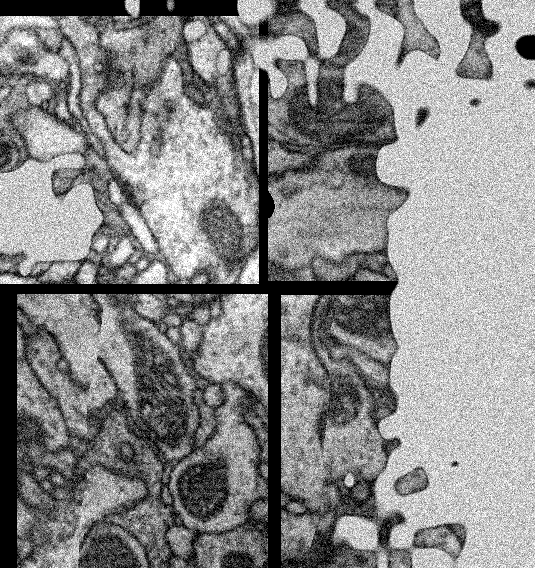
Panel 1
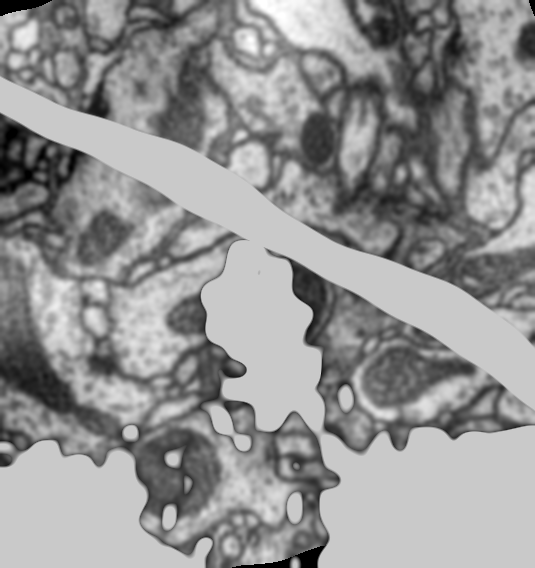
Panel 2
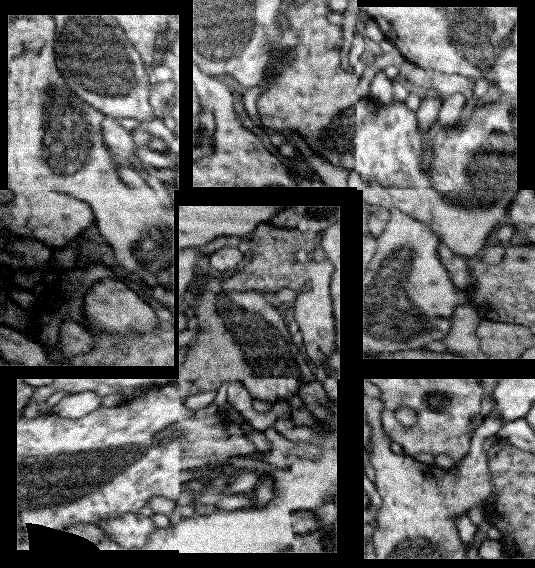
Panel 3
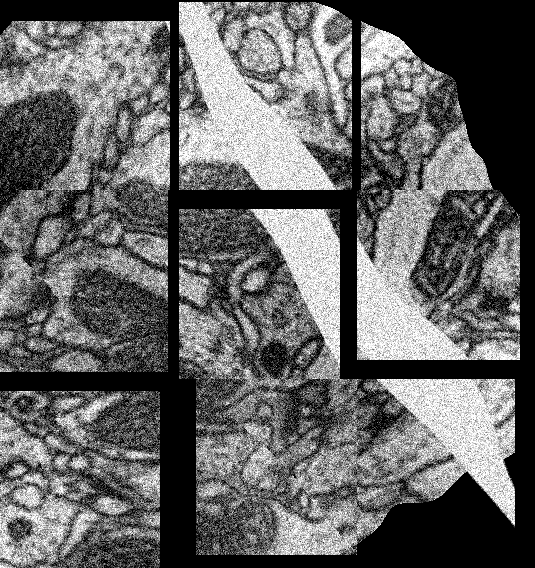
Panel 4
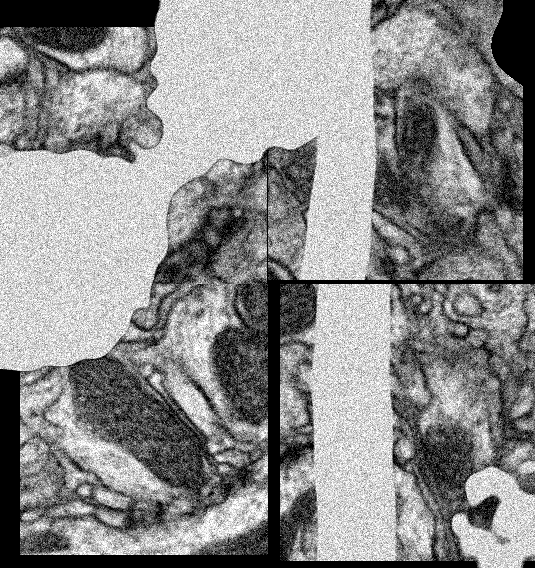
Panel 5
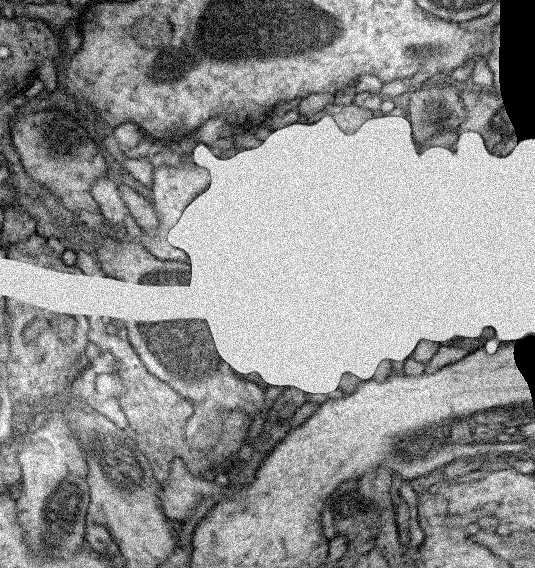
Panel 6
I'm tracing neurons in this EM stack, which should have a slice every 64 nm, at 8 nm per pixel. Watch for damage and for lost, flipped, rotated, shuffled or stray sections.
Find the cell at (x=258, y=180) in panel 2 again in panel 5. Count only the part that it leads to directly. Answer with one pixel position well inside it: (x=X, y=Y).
(x=192, y=401)

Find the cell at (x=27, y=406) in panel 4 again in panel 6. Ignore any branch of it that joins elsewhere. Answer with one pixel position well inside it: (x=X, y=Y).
(x=103, y=190)

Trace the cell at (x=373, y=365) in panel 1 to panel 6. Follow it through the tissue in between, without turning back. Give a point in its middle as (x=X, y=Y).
(x=145, y=214)

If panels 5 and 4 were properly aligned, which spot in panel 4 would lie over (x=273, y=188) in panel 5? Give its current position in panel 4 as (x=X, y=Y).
(x=265, y=482)

